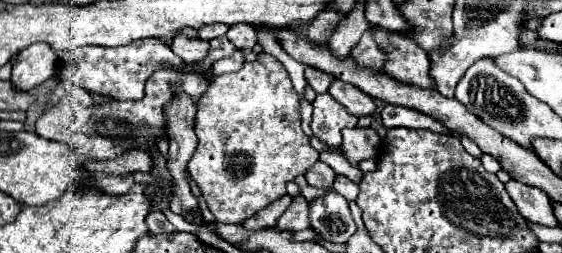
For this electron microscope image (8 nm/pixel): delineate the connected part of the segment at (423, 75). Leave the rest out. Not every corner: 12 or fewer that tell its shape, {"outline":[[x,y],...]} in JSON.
{"outline":[[379,30],[385,74],[407,86],[435,88],[429,56],[399,34]]}

